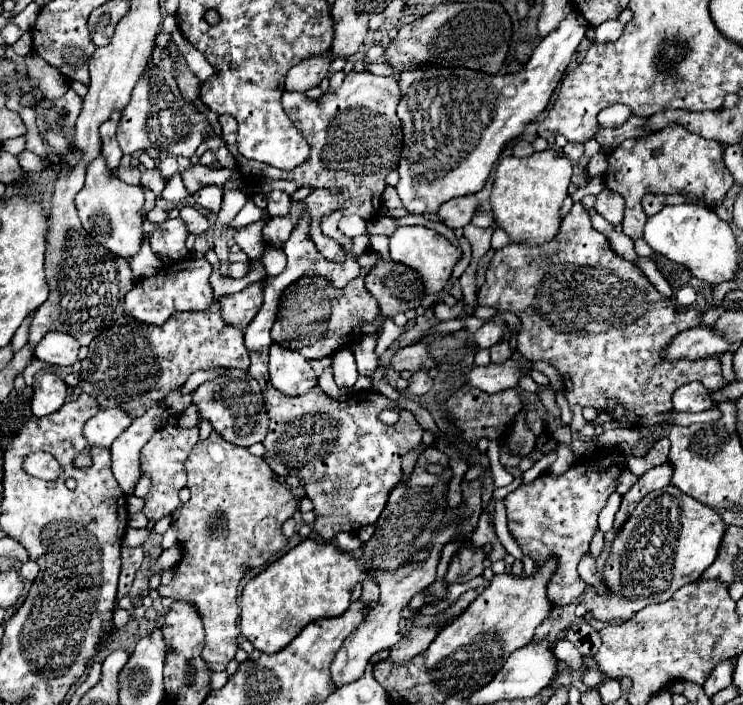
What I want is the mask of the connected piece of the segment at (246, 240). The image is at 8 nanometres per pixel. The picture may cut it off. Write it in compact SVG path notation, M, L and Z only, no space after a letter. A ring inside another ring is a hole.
M261 218L249 226L245 226L243 230L235 230L235 240L237 244L241 246L241 250L251 258L251 260L259 260L261 254L263 254L263 236L261 236L261 230L265 226L267 218Z

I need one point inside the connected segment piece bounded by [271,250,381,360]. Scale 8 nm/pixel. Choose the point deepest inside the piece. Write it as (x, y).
(314, 318)

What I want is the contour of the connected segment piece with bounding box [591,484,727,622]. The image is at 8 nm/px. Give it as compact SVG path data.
M673 484L647 494L637 504L637 510L631 514L631 518L625 522L625 526L613 540L611 556L609 556L609 560L605 564L605 572L603 572L603 578L607 580L607 586L609 586L609 594L607 596L597 594L593 598L591 612L595 614L595 620L605 620L605 622L617 620L617 618L629 620L645 606L665 602L681 586L685 586L689 582L697 582L701 578L701 574L707 570L707 566L715 562L725 528L727 528L727 524L713 508L703 506L701 502L683 494Z

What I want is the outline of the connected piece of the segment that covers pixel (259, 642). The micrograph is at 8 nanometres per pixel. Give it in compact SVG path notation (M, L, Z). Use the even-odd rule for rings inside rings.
M303 540L265 572L251 578L241 594L241 634L265 654L283 650L309 622L335 618L351 604L355 584L367 578L365 568L333 542Z

